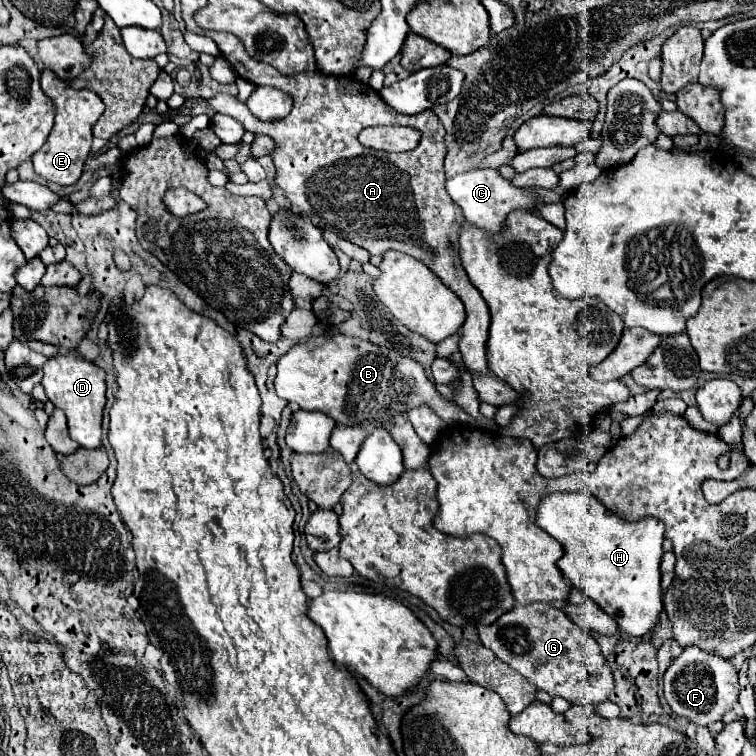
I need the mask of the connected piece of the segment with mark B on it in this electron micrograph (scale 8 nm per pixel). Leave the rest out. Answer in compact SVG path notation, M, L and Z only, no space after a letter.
M327 334L295 344L277 362L275 390L277 396L299 404L303 410L319 410L337 420L337 424L361 426L369 432L383 428L395 416L405 416L419 406L429 406L447 424L479 426L465 410L437 392L417 360L355 336Z

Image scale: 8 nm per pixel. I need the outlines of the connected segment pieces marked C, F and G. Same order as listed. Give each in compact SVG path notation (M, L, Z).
M477 168L477 170L467 170L461 172L453 178L447 180L447 192L453 198L455 204L461 206L465 222L487 230L491 234L499 234L505 228L505 220L513 210L527 210L535 212L535 194L531 188L519 188L513 186L511 180L505 180L499 170L495 168Z
M699 646L683 648L683 652L667 668L663 684L665 684L665 700L671 706L671 710L697 726L719 722L723 714L735 706L739 696L737 670L731 664L731 660L715 652L705 652Z
M549 604L515 606L491 626L477 626L479 638L499 660L523 674L539 690L561 696L571 704L597 706L607 700L613 676L595 638Z

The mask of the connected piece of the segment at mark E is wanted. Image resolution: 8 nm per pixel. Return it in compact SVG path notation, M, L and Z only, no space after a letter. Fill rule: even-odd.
M47 68L41 74L41 88L55 102L57 114L55 114L55 126L47 142L33 154L33 166L41 178L61 184L61 186L71 186L79 180L83 172L85 160L91 152L91 140L93 140L91 128L95 126L99 116L105 112L105 104L95 92L75 90L71 88L71 82L57 78L55 72Z

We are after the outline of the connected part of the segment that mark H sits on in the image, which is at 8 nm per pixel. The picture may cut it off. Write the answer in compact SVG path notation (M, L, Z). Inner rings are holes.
M557 492L541 500L537 524L563 546L565 554L557 560L563 578L581 588L609 614L621 632L643 638L655 628L663 610L659 564L665 528L659 520L643 518L627 522L607 510L589 492Z

